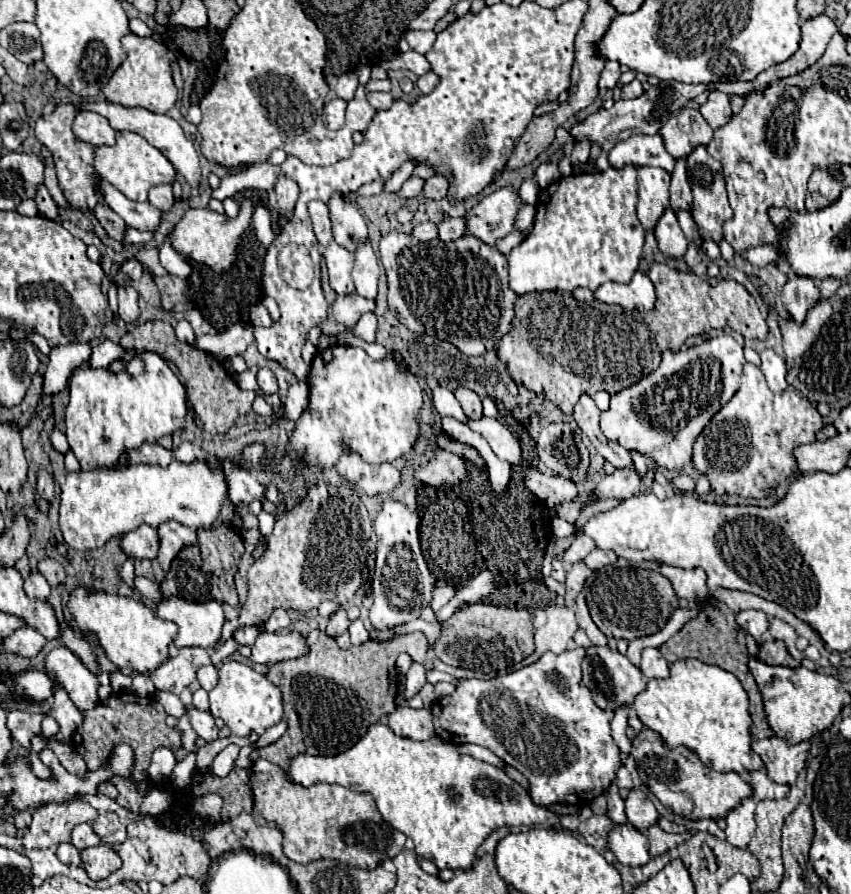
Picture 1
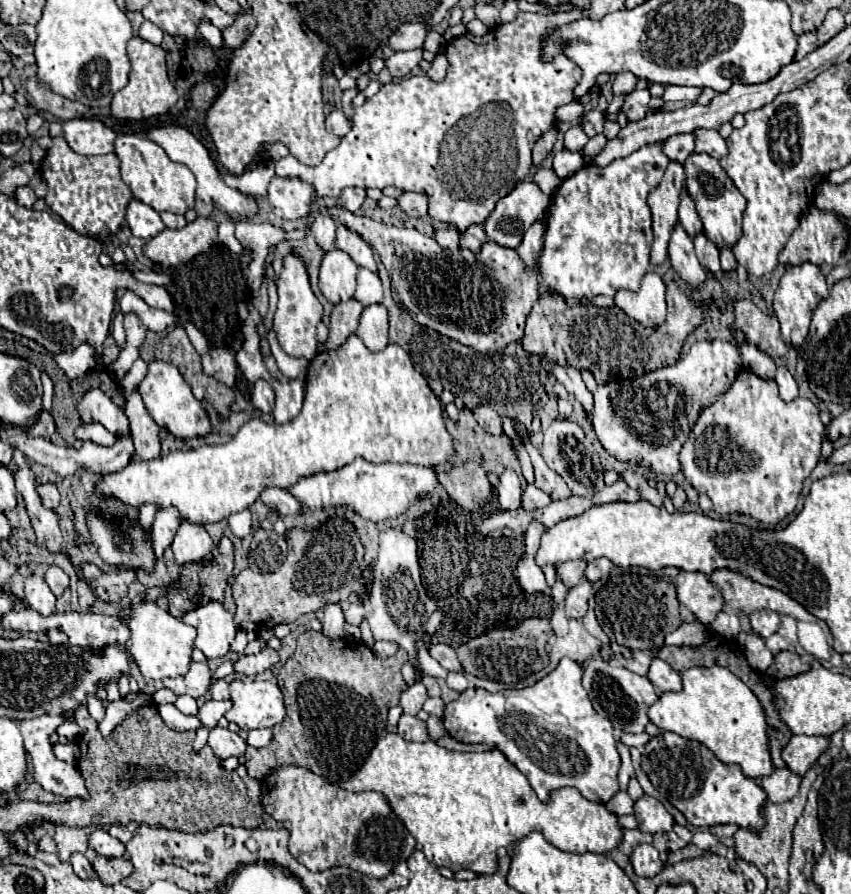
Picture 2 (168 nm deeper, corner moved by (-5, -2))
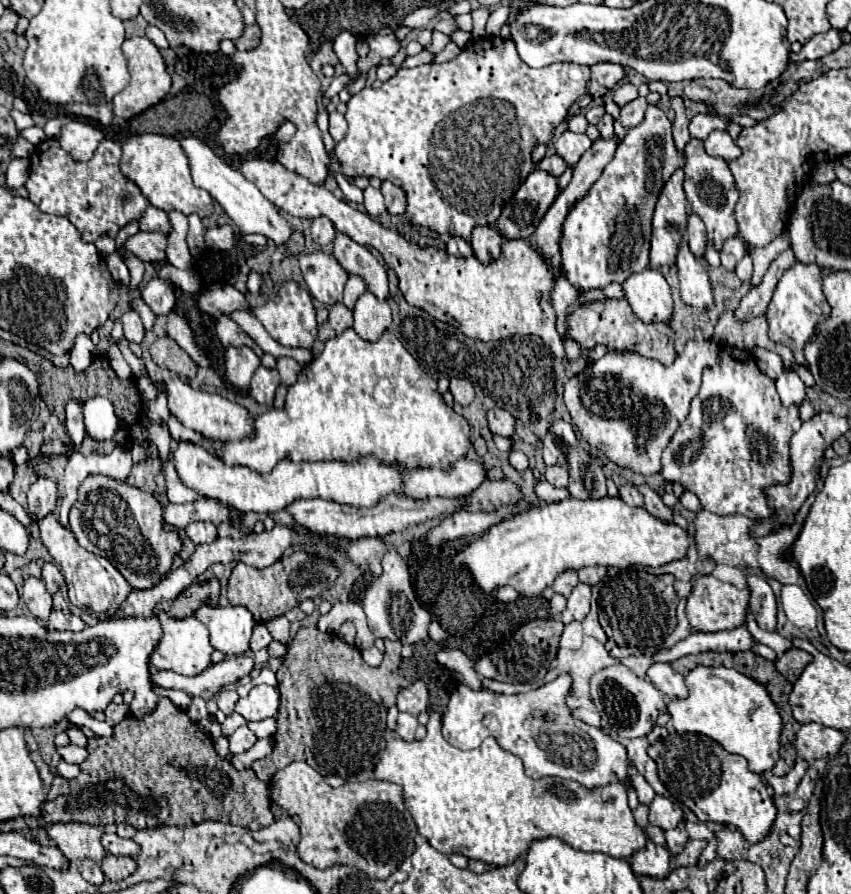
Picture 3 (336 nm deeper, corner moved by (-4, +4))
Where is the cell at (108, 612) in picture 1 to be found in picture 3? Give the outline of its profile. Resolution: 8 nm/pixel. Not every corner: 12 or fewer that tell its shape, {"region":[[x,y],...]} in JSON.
{"region":[[158,612],[164,636],[150,656],[158,670],[204,672],[212,660],[198,618]]}

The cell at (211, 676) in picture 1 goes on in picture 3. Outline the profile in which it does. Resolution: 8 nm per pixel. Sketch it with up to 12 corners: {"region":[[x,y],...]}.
{"region":[[234,688],[218,692],[218,708],[230,716],[238,702]]}

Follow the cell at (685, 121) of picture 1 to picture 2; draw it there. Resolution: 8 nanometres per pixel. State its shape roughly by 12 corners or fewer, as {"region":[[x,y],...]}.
{"region":[[697,128],[695,152],[717,160],[727,156],[717,130]]}

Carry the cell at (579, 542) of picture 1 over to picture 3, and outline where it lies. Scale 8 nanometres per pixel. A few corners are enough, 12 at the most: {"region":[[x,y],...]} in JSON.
{"region":[[576,570],[562,572],[552,590],[562,596],[570,596],[578,584]]}

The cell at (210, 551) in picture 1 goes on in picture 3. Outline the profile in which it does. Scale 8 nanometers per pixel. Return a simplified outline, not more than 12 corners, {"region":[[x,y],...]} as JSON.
{"region":[[218,580],[192,584],[170,606],[172,618],[194,616],[202,604],[218,606]]}

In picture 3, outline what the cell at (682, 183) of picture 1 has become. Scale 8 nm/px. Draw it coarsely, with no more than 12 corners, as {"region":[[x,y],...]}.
{"region":[[696,214],[688,218],[686,242],[696,258],[708,244],[706,226]]}

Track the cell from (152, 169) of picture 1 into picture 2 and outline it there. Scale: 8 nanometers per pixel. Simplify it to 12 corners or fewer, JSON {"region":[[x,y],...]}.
{"region":[[121,134],[121,178],[157,212],[185,214],[195,176],[159,144]]}

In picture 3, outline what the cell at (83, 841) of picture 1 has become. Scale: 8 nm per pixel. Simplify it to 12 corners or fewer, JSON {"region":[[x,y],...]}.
{"region":[[106,832],[104,846],[114,856],[136,858],[140,852],[134,840]]}

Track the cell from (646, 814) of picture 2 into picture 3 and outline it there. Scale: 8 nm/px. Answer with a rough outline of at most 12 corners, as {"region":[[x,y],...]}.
{"region":[[656,796],[650,824],[670,830],[684,820],[680,806]]}

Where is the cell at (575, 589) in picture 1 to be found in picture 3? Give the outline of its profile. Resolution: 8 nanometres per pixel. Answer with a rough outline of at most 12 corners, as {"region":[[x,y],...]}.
{"region":[[578,584],[568,596],[562,622],[582,622],[590,612],[590,586]]}

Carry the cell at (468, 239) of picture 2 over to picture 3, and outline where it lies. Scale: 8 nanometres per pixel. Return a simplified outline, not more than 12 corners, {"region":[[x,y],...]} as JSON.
{"region":[[494,226],[474,228],[470,244],[482,264],[500,256],[504,238]]}

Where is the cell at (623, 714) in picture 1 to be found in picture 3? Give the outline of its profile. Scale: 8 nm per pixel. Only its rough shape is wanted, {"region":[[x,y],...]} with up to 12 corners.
{"region":[[430,712],[388,742],[440,852],[512,864],[534,840],[630,858],[650,842],[626,786],[524,774],[486,738],[454,748]]}

